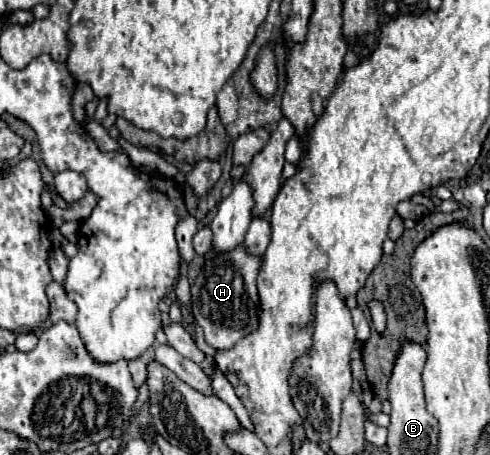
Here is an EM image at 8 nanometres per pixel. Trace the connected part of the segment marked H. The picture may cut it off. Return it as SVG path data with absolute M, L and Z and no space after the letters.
M239 244L235 250L215 254L201 266L191 286L193 316L203 328L207 344L211 344L215 350L231 350L235 342L259 326L259 266L263 266L263 256L251 254L243 244Z

